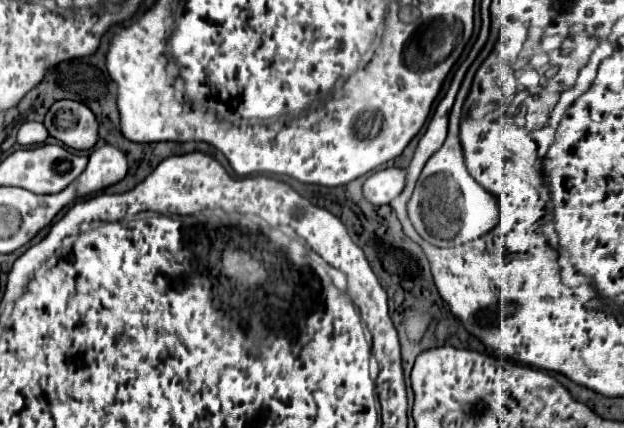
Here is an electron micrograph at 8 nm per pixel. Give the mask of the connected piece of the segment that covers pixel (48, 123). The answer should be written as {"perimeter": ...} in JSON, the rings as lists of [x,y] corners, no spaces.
{"perimeter":[[[57,100],[43,120],[49,136],[75,150],[89,150],[97,142],[97,120],[93,112],[73,100]]]}

